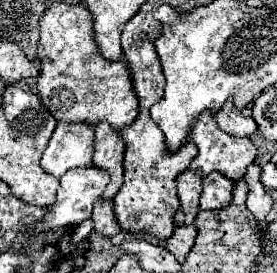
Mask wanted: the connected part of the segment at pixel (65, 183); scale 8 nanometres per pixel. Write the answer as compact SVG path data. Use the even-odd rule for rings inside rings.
M88 166L88 168L76 168L76 170L70 170L66 172L62 178L60 178L60 186L58 186L58 198L52 206L46 208L46 214L42 216L42 220L34 222L32 226L28 226L26 230L26 236L34 236L34 234L40 234L42 230L56 230L56 228L62 228L62 226L78 226L80 222L88 220L90 214L92 214L92 206L94 202L102 196L106 184L110 182L110 176L108 172L100 170L100 168L94 168L94 166Z

